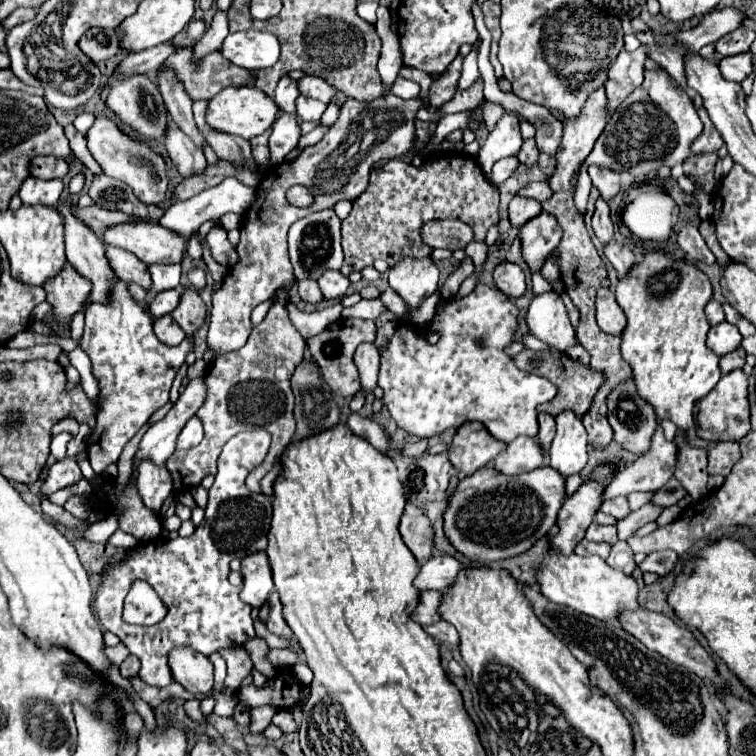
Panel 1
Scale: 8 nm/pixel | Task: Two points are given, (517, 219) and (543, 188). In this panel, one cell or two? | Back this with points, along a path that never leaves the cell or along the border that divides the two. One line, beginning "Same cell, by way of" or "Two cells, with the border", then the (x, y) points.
Two cells, with the border (517, 195), (523, 198), (530, 198), (534, 201), (541, 203)

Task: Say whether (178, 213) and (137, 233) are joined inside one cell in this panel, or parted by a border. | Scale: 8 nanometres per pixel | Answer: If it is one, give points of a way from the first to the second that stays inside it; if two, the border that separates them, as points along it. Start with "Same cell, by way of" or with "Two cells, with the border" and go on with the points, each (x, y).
Two cells, with the border (159, 223), (161, 226), (164, 226), (164, 229), (171, 230), (172, 233), (179, 234), (179, 237), (188, 239)

